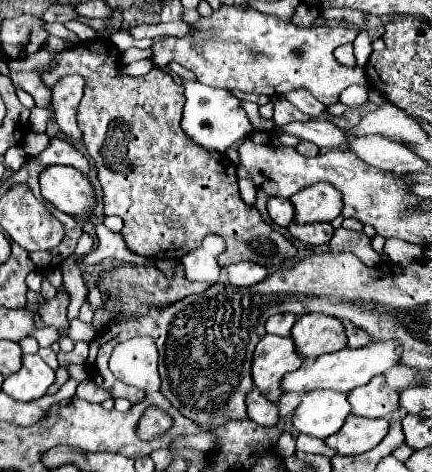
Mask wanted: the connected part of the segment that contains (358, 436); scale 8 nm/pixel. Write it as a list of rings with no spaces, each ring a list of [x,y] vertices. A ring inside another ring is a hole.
[[[350,414],[350,418],[346,418],[346,426],[342,426],[338,434],[326,438],[326,444],[334,448],[338,454],[352,456],[374,448],[384,440],[386,434],[388,434],[388,420],[384,418],[366,420]]]

